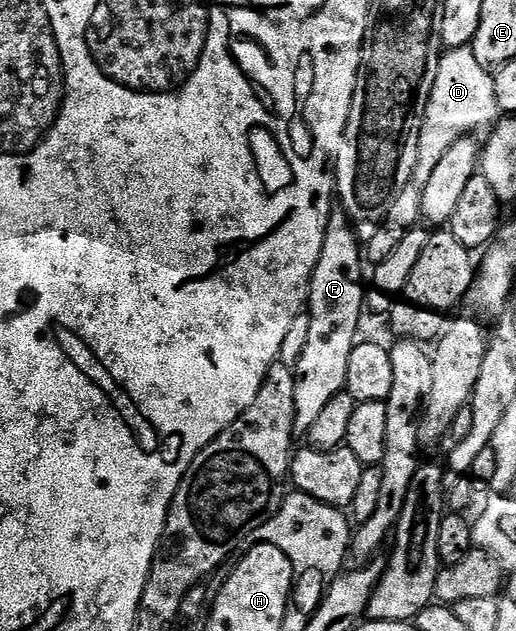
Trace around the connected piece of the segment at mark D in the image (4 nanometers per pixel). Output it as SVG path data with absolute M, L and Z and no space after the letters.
M472 47L446 51L439 62L439 74L435 78L435 86L427 102L412 183L423 186L427 178L435 174L435 166L439 166L439 158L443 158L443 154L447 154L451 146L477 134L473 132L479 131L480 128L492 129L498 119L499 109L495 98L493 76L486 68L479 66L479 62L475 62Z

